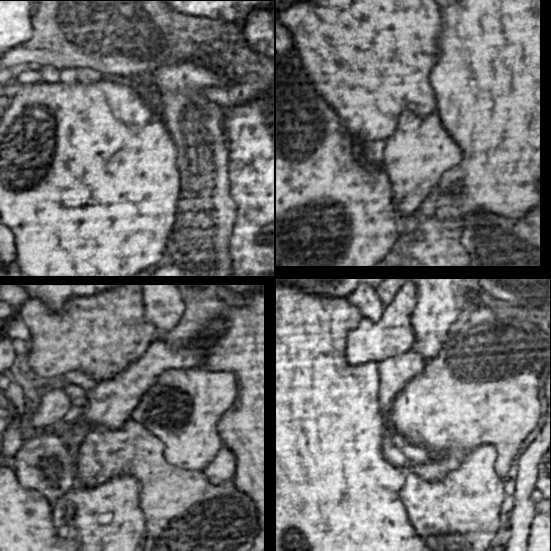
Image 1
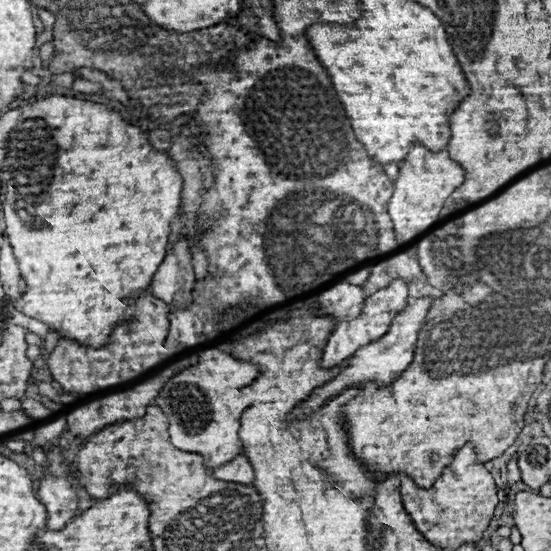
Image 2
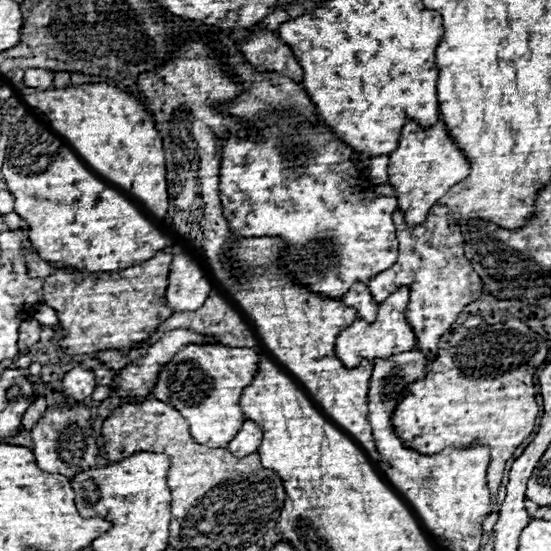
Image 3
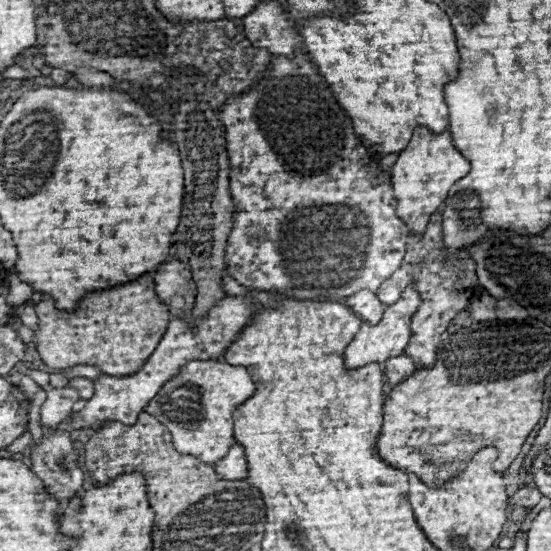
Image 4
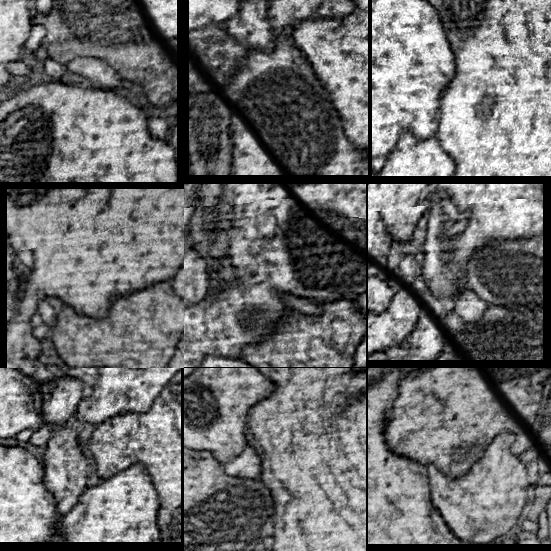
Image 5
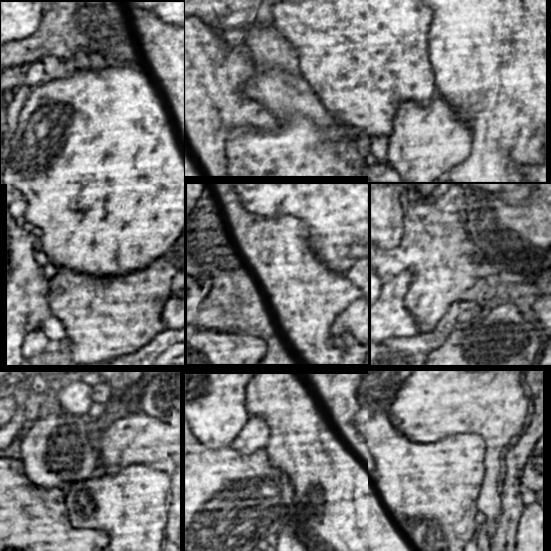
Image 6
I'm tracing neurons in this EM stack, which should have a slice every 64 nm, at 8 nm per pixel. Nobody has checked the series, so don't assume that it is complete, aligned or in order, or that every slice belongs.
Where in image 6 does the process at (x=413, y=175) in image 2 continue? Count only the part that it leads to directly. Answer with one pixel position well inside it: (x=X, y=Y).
(x=427, y=141)

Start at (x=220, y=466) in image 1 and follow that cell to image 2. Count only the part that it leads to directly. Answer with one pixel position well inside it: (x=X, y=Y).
(x=240, y=471)

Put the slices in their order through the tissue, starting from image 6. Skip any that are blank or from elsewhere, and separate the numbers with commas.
6, 3, 1, 4, 5, 2

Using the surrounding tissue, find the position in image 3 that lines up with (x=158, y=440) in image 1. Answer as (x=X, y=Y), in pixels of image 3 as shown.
(x=182, y=419)

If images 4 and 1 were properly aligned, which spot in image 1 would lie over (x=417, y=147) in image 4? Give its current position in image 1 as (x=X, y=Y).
(x=406, y=137)

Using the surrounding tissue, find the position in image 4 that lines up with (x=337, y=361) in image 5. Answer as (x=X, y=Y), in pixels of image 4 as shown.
(x=325, y=367)

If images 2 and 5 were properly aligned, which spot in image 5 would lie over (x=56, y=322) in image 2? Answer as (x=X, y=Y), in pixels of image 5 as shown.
(x=61, y=299)

